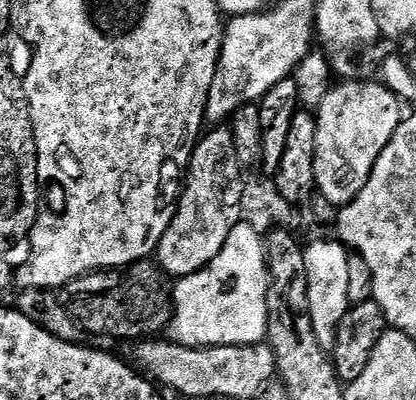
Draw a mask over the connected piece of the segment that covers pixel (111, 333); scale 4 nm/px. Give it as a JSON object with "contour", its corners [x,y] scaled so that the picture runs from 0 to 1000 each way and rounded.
{"contour":[[[346,650],[325,658],[296,685],[291,710],[272,730],[243,740],[188,748],[185,793],[195,820],[238,845],[325,845],[363,850],[409,818],[416,793],[416,715],[380,653]]]}

